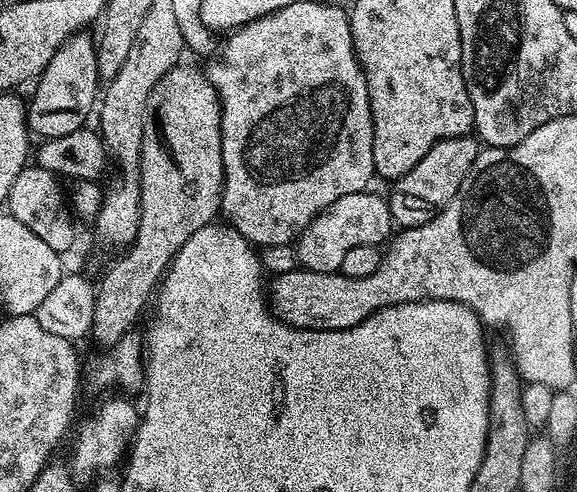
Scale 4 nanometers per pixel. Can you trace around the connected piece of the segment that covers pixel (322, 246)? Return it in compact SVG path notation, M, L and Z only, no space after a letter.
M371 190L345 194L345 198L339 198L337 202L333 202L333 206L326 208L321 215L312 220L308 228L304 228L299 233L297 237L298 263L309 272L338 272L347 251L353 250L356 246L382 245L392 235L391 228L393 229L391 205L384 197L382 200L381 197L374 196Z

